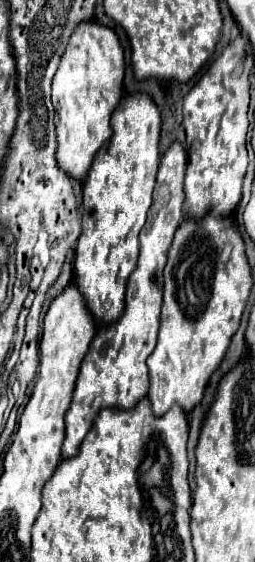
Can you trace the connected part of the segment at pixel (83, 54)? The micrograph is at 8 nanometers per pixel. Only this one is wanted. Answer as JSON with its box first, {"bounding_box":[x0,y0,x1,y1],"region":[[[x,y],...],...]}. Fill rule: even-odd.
{"bounding_box":[53,21,123,181],"region":[[[95,21],[81,23],[61,57],[53,77],[53,107],[57,153],[55,159],[63,171],[83,181],[91,169],[99,147],[111,139],[111,115],[123,97],[123,47],[113,29]]]}

